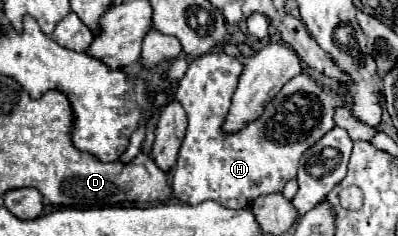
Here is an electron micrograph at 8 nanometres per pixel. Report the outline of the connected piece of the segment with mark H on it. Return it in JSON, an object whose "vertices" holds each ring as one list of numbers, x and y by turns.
{"vertices":[[209,52,191,60,175,92,175,98,187,112,187,134,179,150,179,166,175,164,173,168,171,186,173,196,185,204,215,200,227,208,247,208,251,200,263,194,281,192,297,176,303,152,335,126,335,108,347,106,345,90,331,90,309,74,299,74,279,90,259,120,249,122,237,132,225,132,223,122,241,72,243,64,239,58]]}

